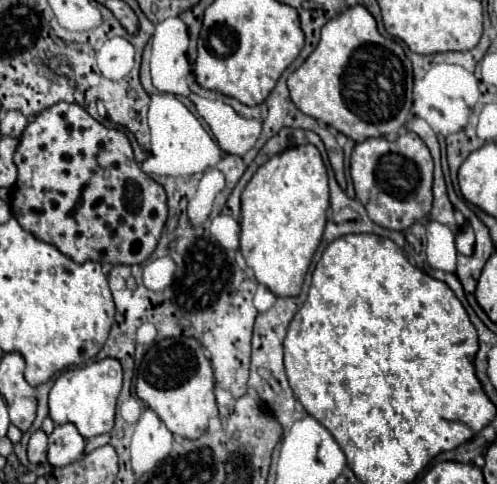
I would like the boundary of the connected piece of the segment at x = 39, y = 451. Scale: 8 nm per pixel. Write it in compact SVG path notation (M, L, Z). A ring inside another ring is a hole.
M36 430L28 442L28 460L30 464L38 466L46 462L46 450L48 450L48 438L42 430Z

